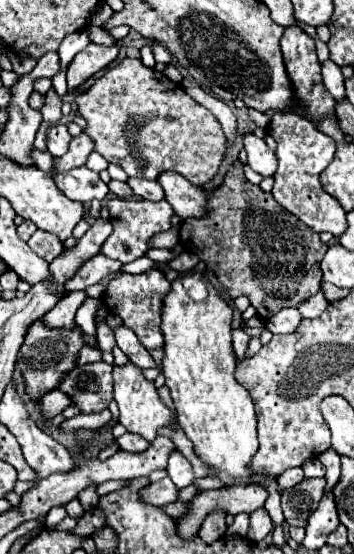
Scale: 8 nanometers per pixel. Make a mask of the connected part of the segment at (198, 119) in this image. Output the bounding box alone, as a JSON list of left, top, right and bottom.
[77,57,225,185]

